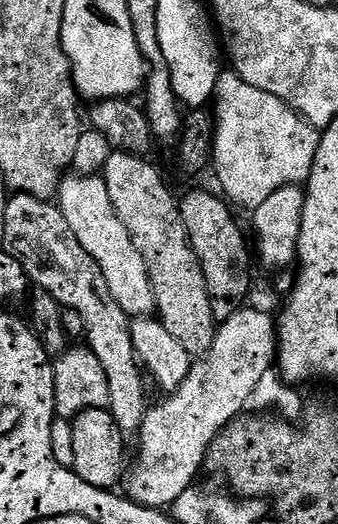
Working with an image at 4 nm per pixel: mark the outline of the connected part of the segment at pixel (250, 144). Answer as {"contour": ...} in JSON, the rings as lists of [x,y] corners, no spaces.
{"contour":[[[232,69],[222,70],[216,103],[211,171],[217,174],[220,190],[230,204],[256,209],[275,189],[308,184],[321,140],[318,128],[279,101],[279,97],[247,85]]]}

